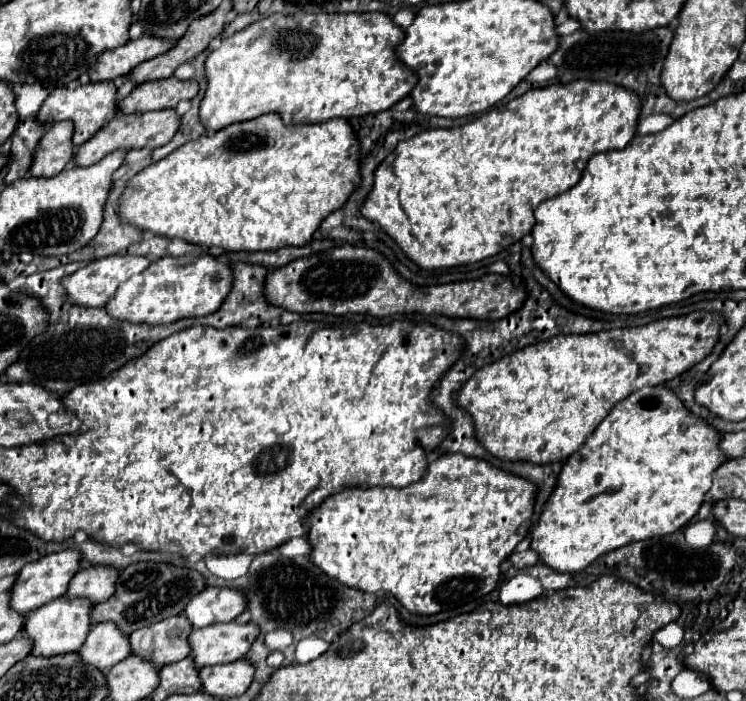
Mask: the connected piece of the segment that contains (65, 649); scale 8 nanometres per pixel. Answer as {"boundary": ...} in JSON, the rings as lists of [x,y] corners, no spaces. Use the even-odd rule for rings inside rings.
{"boundary":[[[58,597],[40,609],[28,613],[26,625],[24,625],[24,635],[34,641],[32,655],[42,655],[42,657],[52,657],[60,653],[72,653],[82,647],[82,641],[86,641],[86,633],[92,627],[90,621],[90,609],[92,609],[90,599],[68,599],[68,597]]]}

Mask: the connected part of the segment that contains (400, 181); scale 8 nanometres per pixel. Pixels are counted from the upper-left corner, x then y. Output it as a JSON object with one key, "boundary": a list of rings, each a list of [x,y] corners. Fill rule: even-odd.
{"boundary":[[[572,81],[568,85],[548,85],[548,87],[530,89],[522,97],[510,101],[506,109],[492,109],[472,123],[466,123],[462,127],[452,127],[452,129],[428,129],[428,131],[414,135],[412,139],[402,141],[376,169],[374,187],[362,205],[362,215],[368,221],[378,223],[402,247],[402,251],[414,263],[418,263],[422,269],[448,269],[448,267],[478,263],[482,259],[488,259],[488,257],[504,251],[506,247],[514,245],[524,235],[528,235],[534,227],[534,209],[548,197],[560,195],[560,193],[568,191],[570,187],[574,187],[580,181],[582,171],[590,157],[594,157],[596,153],[602,153],[602,151],[624,149],[628,145],[628,141],[636,135],[638,115],[640,115],[638,97],[634,97],[634,93],[630,93],[630,89],[622,89],[620,85],[610,85],[606,81]]]}

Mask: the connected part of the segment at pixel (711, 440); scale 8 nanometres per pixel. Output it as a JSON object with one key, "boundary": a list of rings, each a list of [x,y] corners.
{"boundary":[[[658,385],[658,387],[642,387],[638,391],[634,391],[630,397],[626,397],[624,401],[620,401],[620,405],[616,405],[608,417],[598,425],[598,429],[588,437],[586,445],[582,445],[572,457],[568,457],[568,461],[564,463],[560,475],[558,475],[558,483],[556,483],[556,489],[552,491],[548,503],[546,503],[546,509],[544,513],[540,515],[540,523],[536,525],[534,533],[532,533],[532,549],[538,551],[540,559],[556,569],[556,571],[562,571],[562,573],[574,573],[574,571],[582,571],[586,569],[594,559],[598,559],[600,555],[606,555],[622,545],[628,545],[628,543],[634,543],[634,541],[642,541],[642,539],[650,539],[650,537],[658,537],[658,535],[670,535],[674,533],[676,529],[682,529],[686,523],[690,523],[690,519],[698,513],[702,501],[704,501],[704,495],[708,493],[710,489],[710,477],[714,473],[714,469],[718,469],[718,465],[722,465],[728,457],[720,451],[720,439],[722,435],[718,433],[718,429],[710,427],[706,421],[698,419],[696,415],[692,415],[684,405],[682,401],[670,393],[670,389],[666,389],[664,385]]]}

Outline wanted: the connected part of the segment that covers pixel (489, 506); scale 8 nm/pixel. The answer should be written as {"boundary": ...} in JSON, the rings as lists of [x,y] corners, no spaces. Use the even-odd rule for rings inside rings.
{"boundary":[[[442,453],[438,455],[438,459],[430,461],[428,465],[428,473],[424,479],[408,485],[408,487],[350,487],[342,493],[336,493],[332,497],[328,497],[318,509],[314,509],[308,519],[304,521],[304,525],[310,529],[308,533],[308,541],[312,543],[312,555],[310,561],[314,565],[318,565],[326,575],[336,577],[340,583],[360,589],[360,591],[368,591],[368,593],[376,593],[376,591],[386,591],[392,593],[408,611],[412,613],[420,613],[420,615],[432,615],[444,609],[454,609],[460,607],[468,601],[476,601],[480,597],[486,597],[488,593],[492,593],[498,587],[500,581],[500,565],[504,559],[508,559],[514,551],[514,547],[528,535],[528,529],[532,527],[532,515],[534,515],[534,503],[536,503],[536,491],[538,485],[528,481],[526,477],[508,473],[504,469],[498,469],[494,465],[490,465],[484,459],[476,459],[476,457],[466,457],[462,453]]]}

